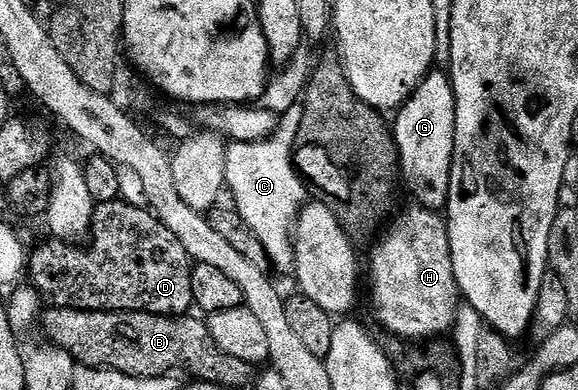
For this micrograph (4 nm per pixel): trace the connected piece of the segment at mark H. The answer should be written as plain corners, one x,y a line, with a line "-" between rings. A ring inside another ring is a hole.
411,206
408,212
403,212
395,221
390,221
391,229
384,234
379,240
379,245
371,252
371,308
375,311
375,320
384,328
385,331
391,332
392,337
398,338
404,342
427,342
432,338
439,338
442,332
447,332
455,324
455,303
460,303
461,293
459,285
455,282
453,274
453,262
451,261
451,247
447,237
446,219
438,211
422,206

